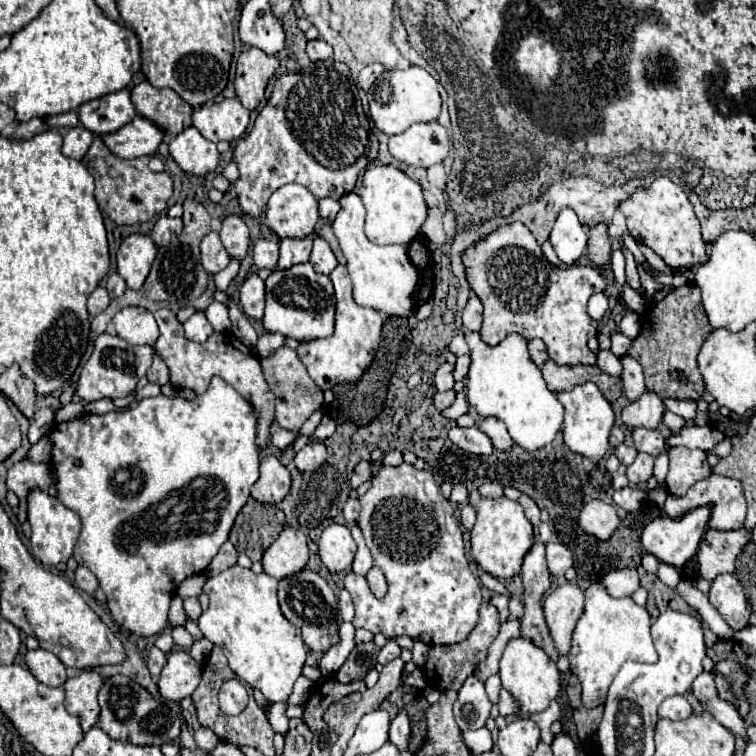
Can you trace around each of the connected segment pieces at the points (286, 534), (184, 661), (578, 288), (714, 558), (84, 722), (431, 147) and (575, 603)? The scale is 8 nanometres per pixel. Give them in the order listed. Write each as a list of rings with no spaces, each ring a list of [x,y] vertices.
[[[284,528],[272,546],[264,552],[264,572],[282,580],[300,572],[308,562],[306,534],[296,528]]]
[[[174,650],[168,654],[168,664],[160,672],[158,690],[162,698],[180,702],[188,698],[198,686],[202,676],[202,664],[196,662],[188,652]]]
[[[520,222],[498,228],[494,234],[486,236],[486,240],[466,250],[464,262],[470,288],[484,304],[484,324],[480,336],[486,344],[496,346],[502,338],[506,338],[506,334],[520,332],[526,340],[542,338],[546,342],[550,358],[558,364],[596,364],[596,354],[588,348],[588,340],[596,336],[598,324],[588,316],[586,302],[594,292],[602,292],[606,288],[606,282],[598,268],[580,264],[558,268],[550,264],[542,254],[540,244],[534,240],[530,230],[526,230],[526,226],[522,226]]]
[[[708,530],[700,542],[698,564],[700,576],[714,580],[718,574],[732,574],[734,562],[746,542],[750,540],[748,530]]]
[[[82,670],[76,678],[68,678],[64,684],[66,692],[64,706],[72,716],[80,718],[80,726],[84,732],[88,732],[98,722],[100,688],[102,688],[102,678],[90,670]]]
[[[438,122],[414,124],[406,132],[390,136],[390,154],[410,166],[430,168],[448,156],[450,140]]]
[[[570,582],[554,588],[544,598],[544,618],[550,636],[558,652],[564,656],[570,652],[572,632],[582,610],[584,610],[584,590]]]

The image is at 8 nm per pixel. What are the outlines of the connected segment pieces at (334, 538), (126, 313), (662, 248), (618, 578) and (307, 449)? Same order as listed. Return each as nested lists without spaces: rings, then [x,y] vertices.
[[[336,522],[330,524],[318,540],[318,554],[320,554],[320,560],[324,562],[324,566],[332,574],[350,570],[354,554],[356,554],[356,542],[354,542],[348,526],[336,524]]]
[[[128,306],[114,316],[116,334],[130,344],[154,344],[158,338],[158,324],[150,310],[140,306]]]
[[[668,176],[656,178],[650,188],[636,190],[630,196],[630,200],[620,204],[620,212],[626,214],[630,234],[640,238],[658,256],[662,256],[662,260],[672,270],[692,268],[698,262],[706,260],[706,246],[700,234],[700,222],[694,214],[694,208],[686,192],[678,184],[674,184]]]
[[[613,570],[602,578],[602,584],[606,586],[608,594],[614,598],[630,596],[640,588],[638,572],[636,570]]]
[[[310,440],[294,458],[294,464],[300,472],[306,472],[306,470],[316,470],[320,468],[324,462],[326,462],[326,446],[318,440]]]

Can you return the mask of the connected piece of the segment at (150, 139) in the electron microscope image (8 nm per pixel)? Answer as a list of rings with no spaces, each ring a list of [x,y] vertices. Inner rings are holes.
[[[134,116],[132,122],[122,126],[116,132],[100,136],[112,154],[118,158],[138,158],[138,156],[154,156],[160,142],[166,134],[158,130],[152,122],[146,122],[142,116]]]

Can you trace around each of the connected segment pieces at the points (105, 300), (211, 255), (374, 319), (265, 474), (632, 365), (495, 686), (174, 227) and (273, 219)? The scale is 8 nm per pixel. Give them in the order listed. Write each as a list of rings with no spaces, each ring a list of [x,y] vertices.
[[[98,286],[98,288],[88,296],[88,312],[90,312],[92,316],[100,314],[108,304],[110,304],[110,296],[108,296],[108,292],[106,292],[104,286]]]
[[[210,232],[210,234],[202,240],[200,252],[202,252],[200,262],[202,262],[204,270],[206,270],[208,274],[212,274],[212,276],[214,276],[216,272],[224,270],[224,268],[228,266],[228,262],[230,262],[230,254],[226,252],[226,248],[224,248],[224,244],[222,244],[222,240],[220,240],[220,236],[218,236],[216,232]]]
[[[338,264],[332,274],[332,284],[336,290],[336,332],[330,338],[304,342],[298,346],[298,356],[302,364],[306,366],[310,378],[318,384],[322,390],[330,390],[332,386],[340,382],[356,384],[360,376],[366,372],[370,362],[374,360],[376,348],[380,344],[380,332],[382,332],[382,314],[374,308],[358,306],[352,298],[352,282],[348,276],[346,266]]]
[[[266,456],[260,462],[260,478],[250,488],[250,496],[258,502],[278,504],[290,492],[290,472],[276,456]]]
[[[632,356],[622,358],[622,366],[624,366],[624,374],[622,374],[622,382],[624,382],[624,396],[632,402],[636,398],[640,398],[646,392],[646,384],[644,384],[644,370],[640,366],[638,360],[634,360]]]
[[[494,674],[494,676],[490,676],[488,680],[486,680],[486,692],[488,692],[488,698],[490,698],[490,702],[492,704],[496,704],[498,702],[498,692],[500,692],[500,676],[498,674]]]
[[[160,216],[158,222],[154,224],[152,230],[152,240],[156,246],[166,246],[174,236],[182,232],[182,218],[170,218],[170,216]]]
[[[298,184],[278,188],[266,206],[266,226],[278,238],[306,238],[318,222],[316,198]]]

